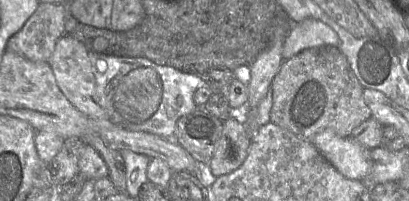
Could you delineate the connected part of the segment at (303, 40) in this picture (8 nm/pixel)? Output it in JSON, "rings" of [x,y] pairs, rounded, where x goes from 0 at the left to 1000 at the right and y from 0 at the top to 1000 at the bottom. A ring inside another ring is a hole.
{"rings":[[[751,90],[729,114],[714,114],[692,219],[689,279],[702,299],[731,259],[765,234],[826,234],[824,164],[795,114]]]}

